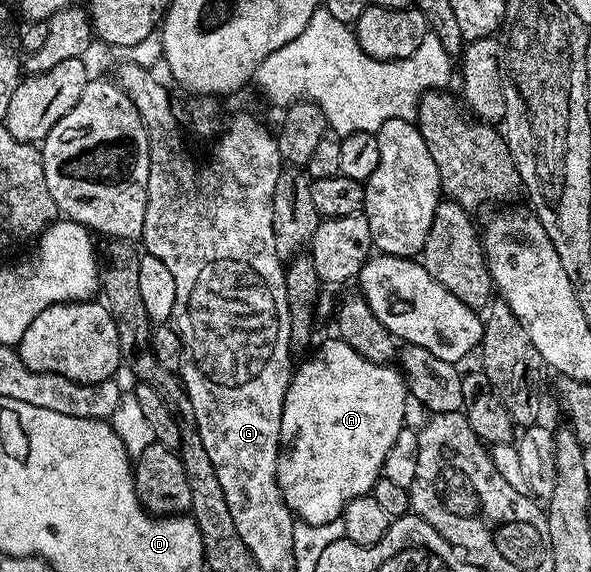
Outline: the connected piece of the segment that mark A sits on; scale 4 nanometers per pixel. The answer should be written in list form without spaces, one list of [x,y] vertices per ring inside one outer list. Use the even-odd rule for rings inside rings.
[[[338,337],[317,347],[312,359],[294,368],[287,387],[287,400],[281,413],[277,485],[296,520],[325,525],[340,518],[349,501],[374,492],[375,482],[383,474],[385,457],[389,457],[397,433],[405,429],[403,418],[407,415],[409,392],[402,374],[394,366],[365,361],[361,353],[353,353]]]

